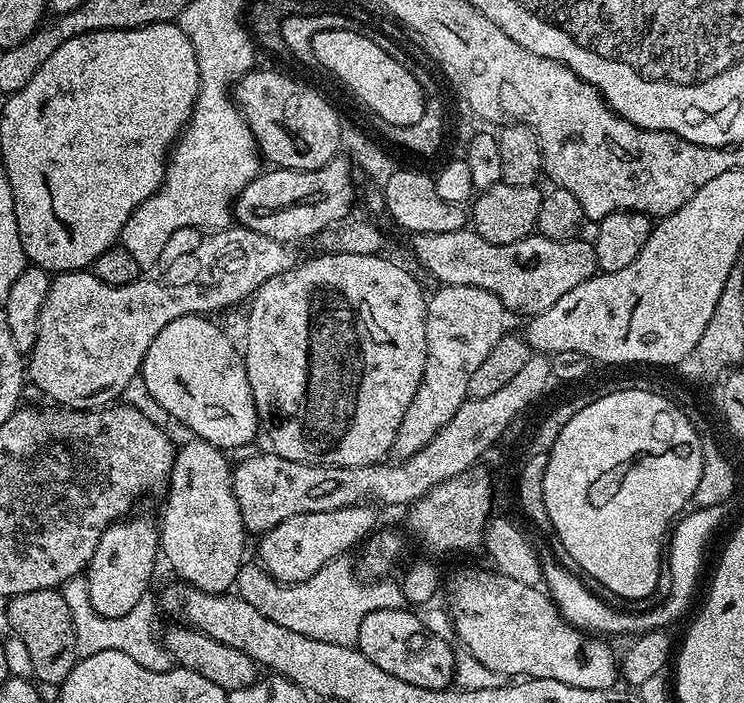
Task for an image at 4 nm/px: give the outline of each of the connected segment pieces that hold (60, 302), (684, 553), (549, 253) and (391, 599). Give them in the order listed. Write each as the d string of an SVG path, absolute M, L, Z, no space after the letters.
M229 226L219 230L212 230L207 233L205 240L200 240L196 244L196 248L192 248L189 252L184 252L172 264L172 284L159 284L156 280L147 280L141 278L130 282L130 286L110 286L106 282L102 282L96 277L95 271L85 270L82 272L61 272L51 277L48 293L46 294L46 302L40 311L38 320L38 334L31 352L26 356L26 376L29 381L32 380L49 396L49 401L55 402L57 405L74 408L77 410L95 410L97 408L107 408L113 402L119 401L123 397L126 386L130 386L132 380L137 379L141 375L144 367L144 359L150 350L150 342L154 342L154 338L158 338L158 334L170 322L174 322L183 316L199 316L201 314L212 314L208 312L220 312L223 308L232 308L235 304L243 305L245 301L256 295L257 290L262 286L262 282L270 282L270 278L274 278L278 274L285 272L287 268L293 267L294 259L290 253L289 245L281 244L279 240L274 238L266 238L266 234L258 234L249 228L239 226Z
M723 504L709 508L697 508L689 511L671 529L670 543L666 548L666 572L667 575L668 572L672 575L672 593L669 594L668 601L665 604L657 603L648 612L642 614L617 612L616 609L611 608L610 605L605 604L604 601L594 595L587 583L575 571L560 565L552 554L540 556L540 570L546 591L558 606L560 613L564 615L564 619L572 627L586 632L603 634L608 638L613 638L612 636L636 638L641 633L656 629L667 629L669 627L667 624L674 623L687 610L688 603L692 600L692 591L695 590L696 583L700 580L700 567L704 564L704 551L708 548L708 539L715 534L716 527L723 522L724 511L726 511L726 508Z
M465 226L450 230L450 234L415 233L411 237L412 252L416 260L433 276L437 285L474 286L490 290L504 303L509 313L517 312L531 318L550 310L562 294L582 286L597 275L596 246L583 238L551 240L539 234L509 244L491 244L486 238Z
M341 558L330 561L304 584L282 584L264 571L259 563L248 562L241 568L234 588L247 604L254 606L266 618L278 622L278 626L286 626L298 634L326 642L355 645L366 614L383 608L404 608L406 604L404 590L399 583L391 584L388 578L376 578L368 583L372 584L364 585L356 577L348 558Z

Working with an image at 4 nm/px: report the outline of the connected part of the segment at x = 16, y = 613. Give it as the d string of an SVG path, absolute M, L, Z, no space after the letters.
M55 588L30 590L26 594L11 597L7 604L11 635L17 636L26 645L26 651L30 654L32 676L41 685L63 684L78 659L74 618L70 618L70 606L66 606L63 591Z

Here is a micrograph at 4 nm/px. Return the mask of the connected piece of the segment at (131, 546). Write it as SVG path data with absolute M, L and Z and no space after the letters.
M136 515L118 520L104 531L86 569L90 606L94 606L102 618L122 618L122 614L130 614L151 589L148 587L156 572L156 556L158 560L161 555L160 530L155 519Z

